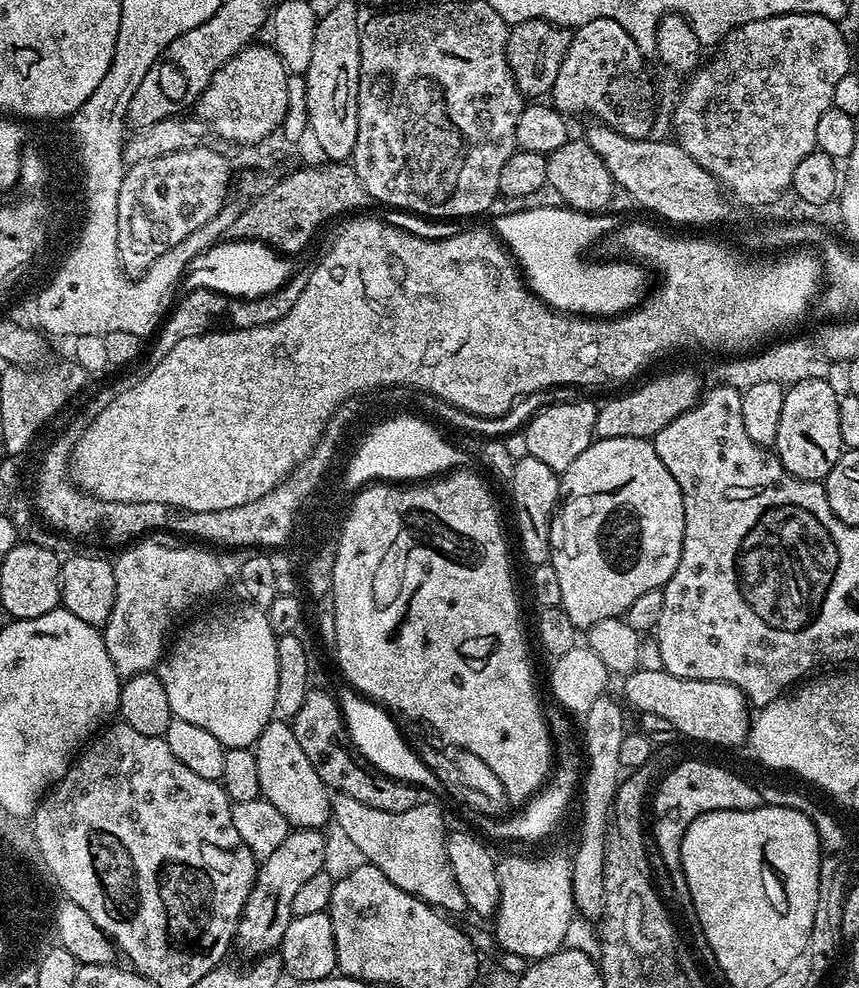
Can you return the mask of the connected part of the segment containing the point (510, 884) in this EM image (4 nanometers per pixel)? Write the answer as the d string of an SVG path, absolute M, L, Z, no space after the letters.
M508 856L498 864L500 874L500 905L496 907L496 940L504 952L540 960L565 947L568 927L576 912L572 893L572 860L564 856L540 856L537 860L523 860L520 856Z

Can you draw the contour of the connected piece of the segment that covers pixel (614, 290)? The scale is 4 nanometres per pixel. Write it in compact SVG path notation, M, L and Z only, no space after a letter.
M557 205L510 212L498 217L492 226L517 262L527 287L553 311L565 314L611 318L635 309L647 293L645 269L630 260L592 262L585 257L594 242L619 228L619 219Z

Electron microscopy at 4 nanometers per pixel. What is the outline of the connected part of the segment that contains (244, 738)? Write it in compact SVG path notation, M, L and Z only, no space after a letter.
M247 602L241 604L241 608L212 612L186 625L184 633L171 641L166 659L158 668L162 686L166 686L166 698L170 702L173 717L190 722L193 726L202 726L202 730L214 734L214 738L218 738L225 749L252 748L262 730L273 720L276 711L274 698L278 690L278 637L270 626L265 609Z

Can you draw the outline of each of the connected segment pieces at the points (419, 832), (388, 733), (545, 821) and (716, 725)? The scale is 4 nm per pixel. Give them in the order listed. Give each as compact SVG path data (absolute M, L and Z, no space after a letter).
M336 794L332 796L332 820L340 827L341 834L364 855L361 857L382 870L394 886L424 900L441 913L465 911L464 895L458 890L446 854L446 827L438 805L418 802L410 810L391 812L374 810L374 806Z
M346 688L342 694L339 693L338 699L352 746L359 749L376 769L395 780L406 781L421 789L424 787L436 794L441 792L442 782L439 776L410 748L387 709L350 688Z
M552 704L545 709L545 720L549 736L552 739L553 763L549 780L535 795L526 800L518 812L508 818L494 820L490 816L479 814L478 811L468 808L464 812L465 820L479 830L479 833L492 840L508 840L510 842L534 842L542 840L554 833L561 824L577 790L581 785L584 773L584 752L579 735L574 732L571 715L559 705Z
M659 666L653 668L637 667L636 671L629 672L623 677L624 696L629 709L637 708L637 713L658 714L668 719L676 728L681 737L689 736L692 740L705 740L708 744L741 744L748 738L750 727L750 705L744 698L744 692L738 686L718 682L717 680L687 680L678 678L674 674L664 671Z

